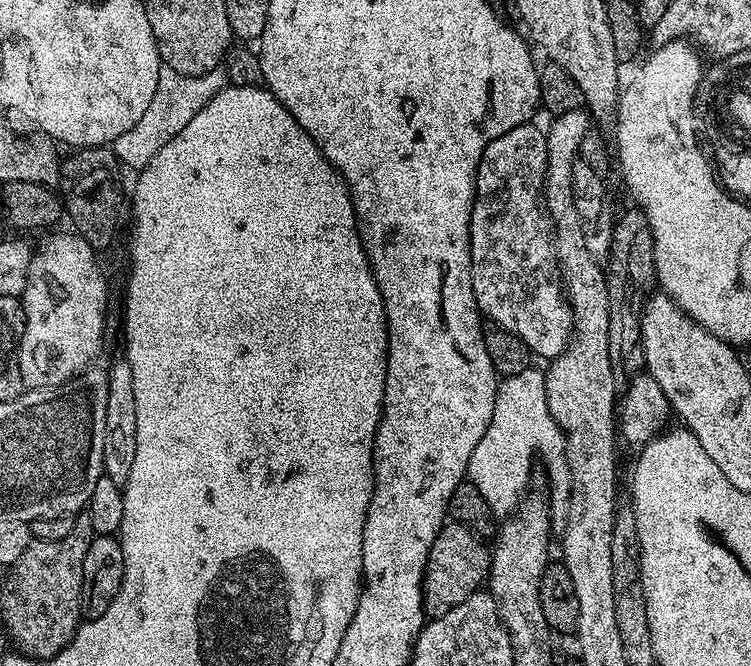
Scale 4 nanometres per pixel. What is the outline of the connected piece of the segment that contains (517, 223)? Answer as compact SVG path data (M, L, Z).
M529 122L522 126L514 126L514 130L506 130L502 138L494 138L486 146L486 150L480 159L480 165L476 171L476 197L472 199L472 209L470 210L470 222L468 223L468 233L470 234L470 262L472 263L472 285L474 286L474 298L476 306L485 317L488 316L493 325L497 328L505 328L510 334L514 334L528 347L533 357L545 356L545 361L551 362L557 356L563 354L568 348L568 342L574 335L574 321L572 318L572 308L569 306L564 295L560 270L558 267L558 248L554 243L554 229L552 221L548 218L548 213L542 203L542 193L544 190L544 175L546 174L546 132L543 127L535 128L535 123Z

